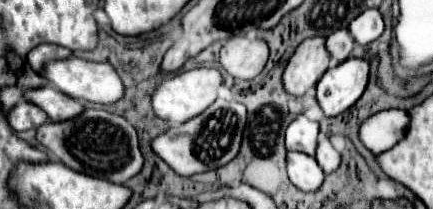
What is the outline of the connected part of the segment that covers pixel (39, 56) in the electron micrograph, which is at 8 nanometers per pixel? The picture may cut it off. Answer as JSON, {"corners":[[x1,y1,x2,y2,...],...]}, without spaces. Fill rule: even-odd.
{"corners":[[37,45,35,49,29,51,27,55,27,61,29,65,39,71,39,65,43,65,43,61,51,61,51,59,63,59,63,57,69,57,71,51,69,49,63,49,59,45]]}

